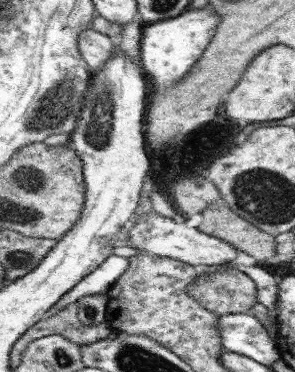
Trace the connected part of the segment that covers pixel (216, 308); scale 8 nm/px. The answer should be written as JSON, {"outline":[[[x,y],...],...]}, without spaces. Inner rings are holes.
{"outline":[[[229,262],[221,266],[209,267],[207,274],[199,275],[199,282],[193,282],[187,287],[187,295],[202,304],[205,309],[215,315],[225,314],[251,314],[252,309],[259,305],[257,287],[253,280],[245,275],[240,268],[231,268]]]}

